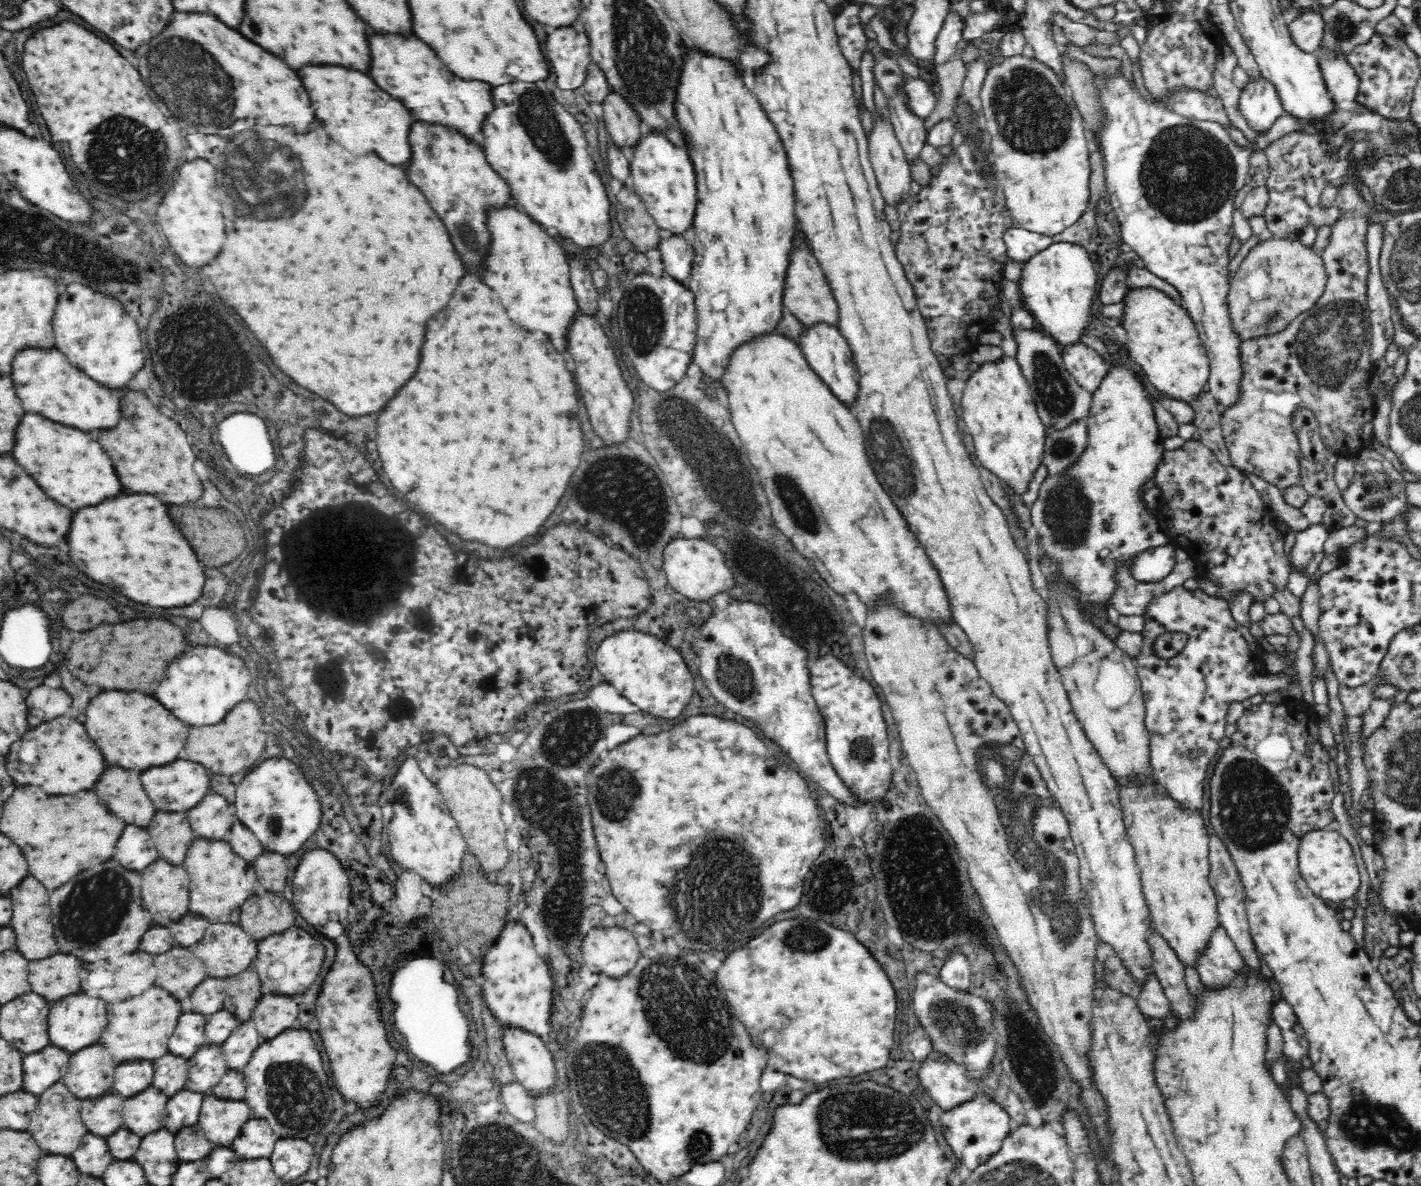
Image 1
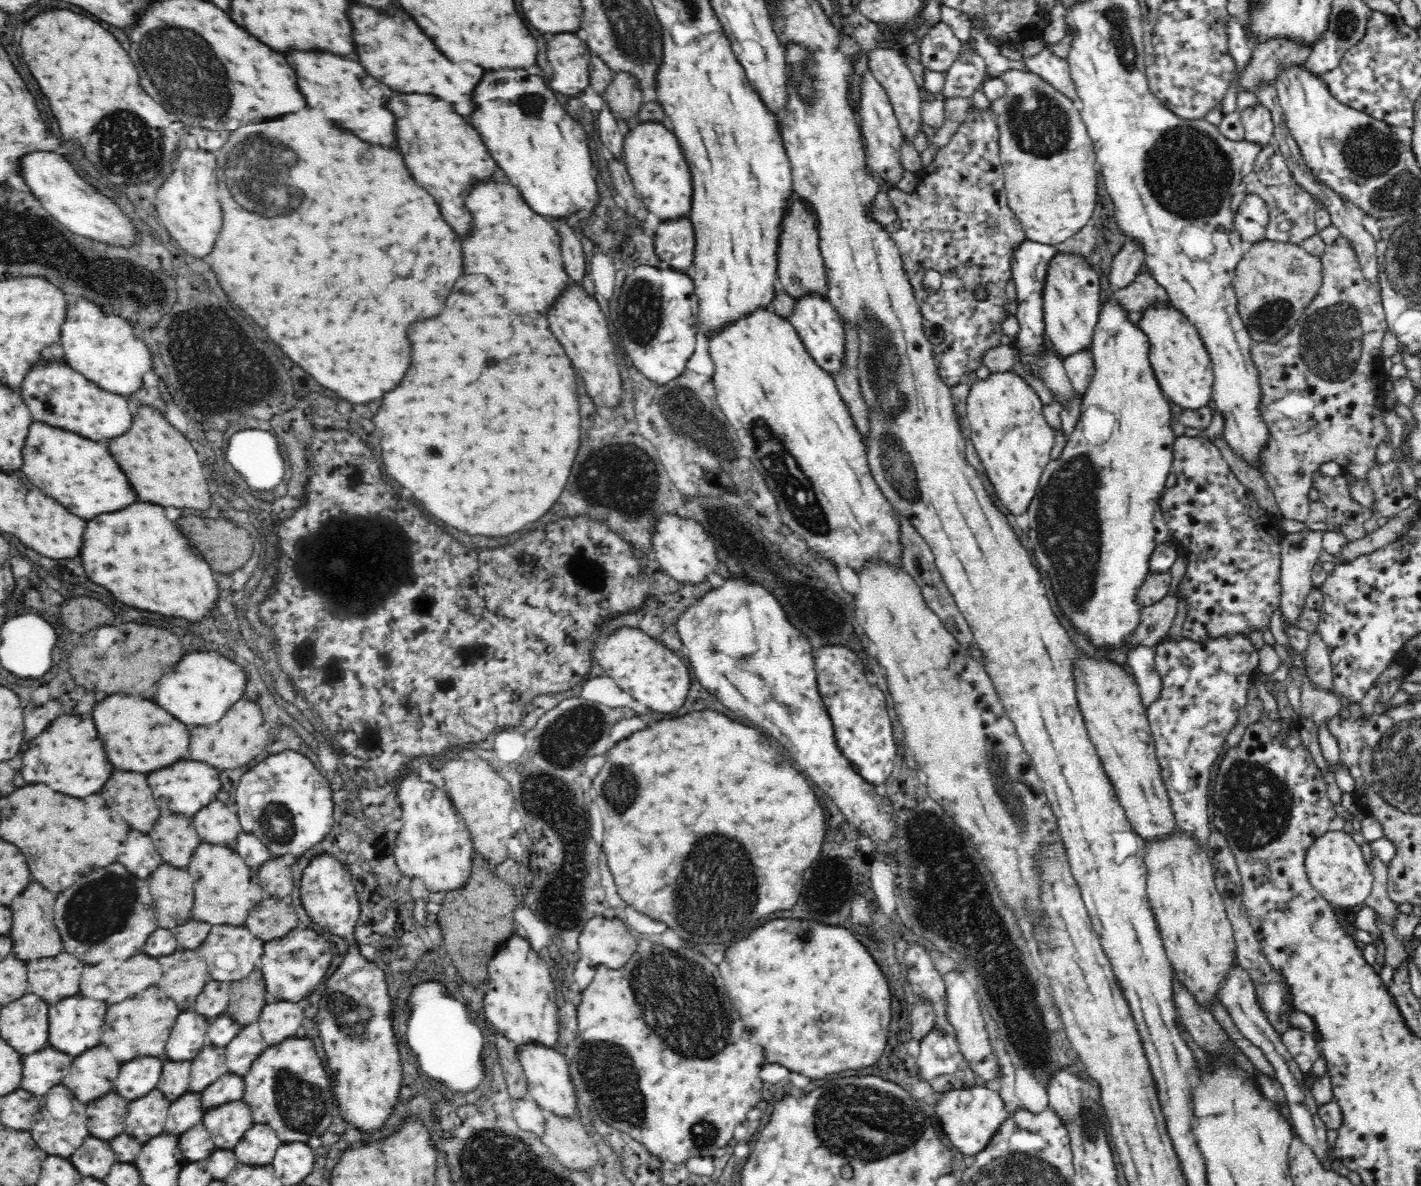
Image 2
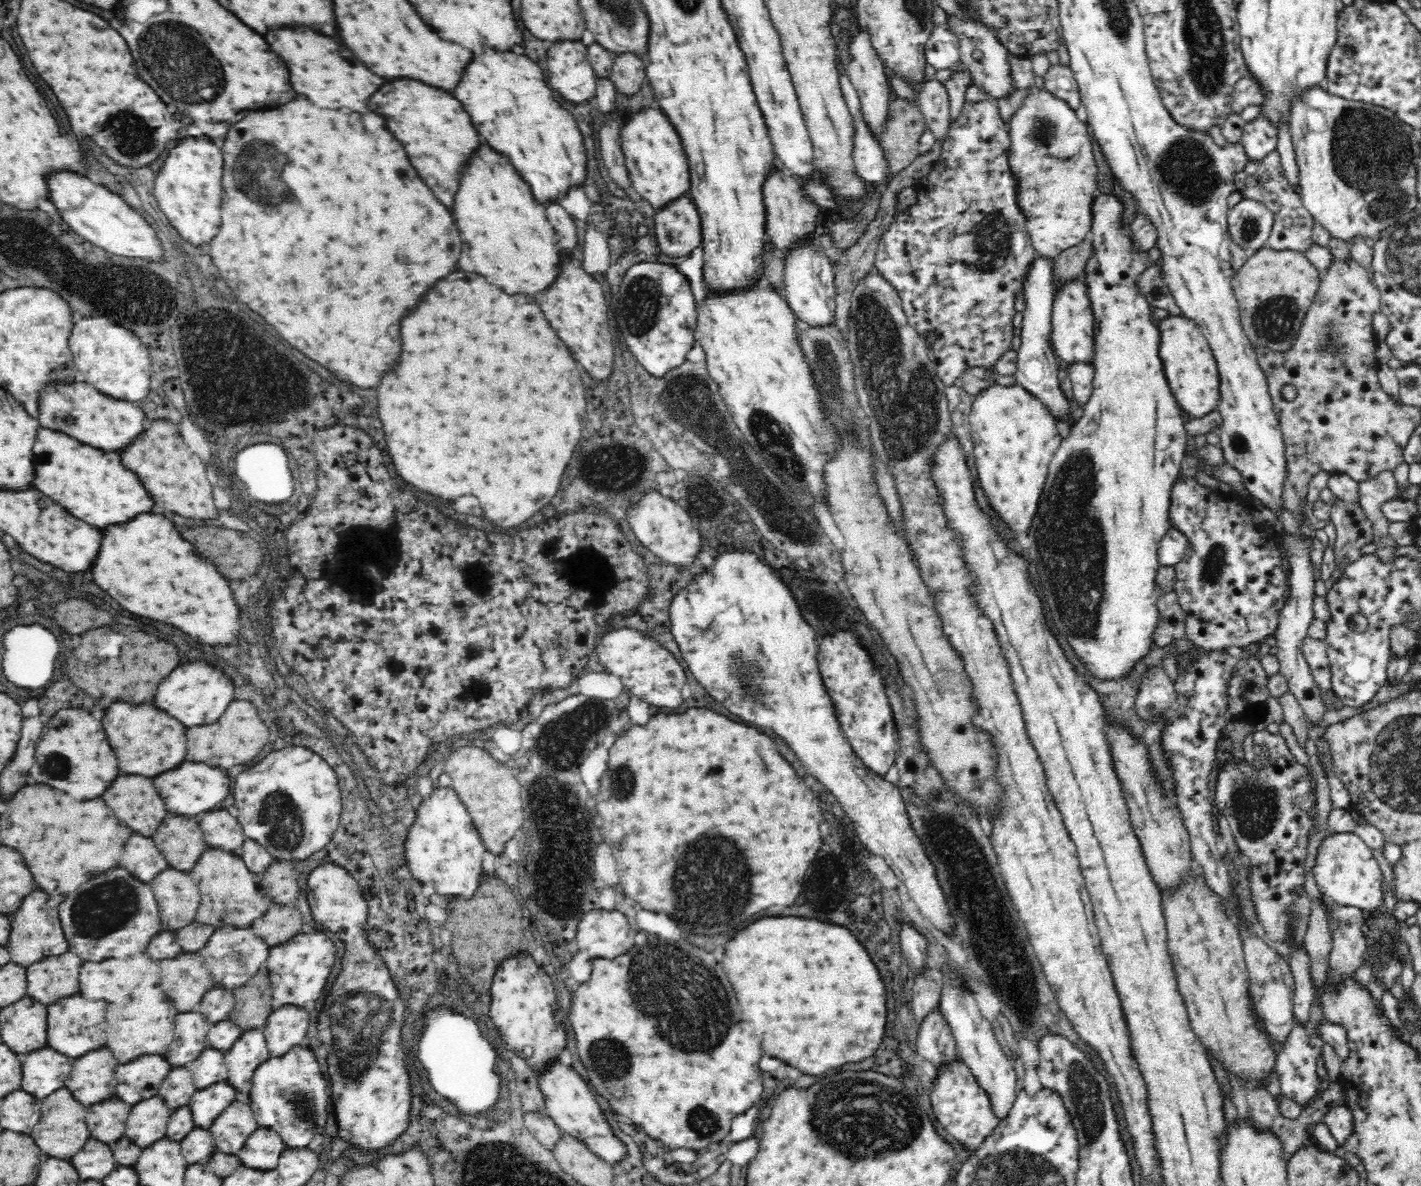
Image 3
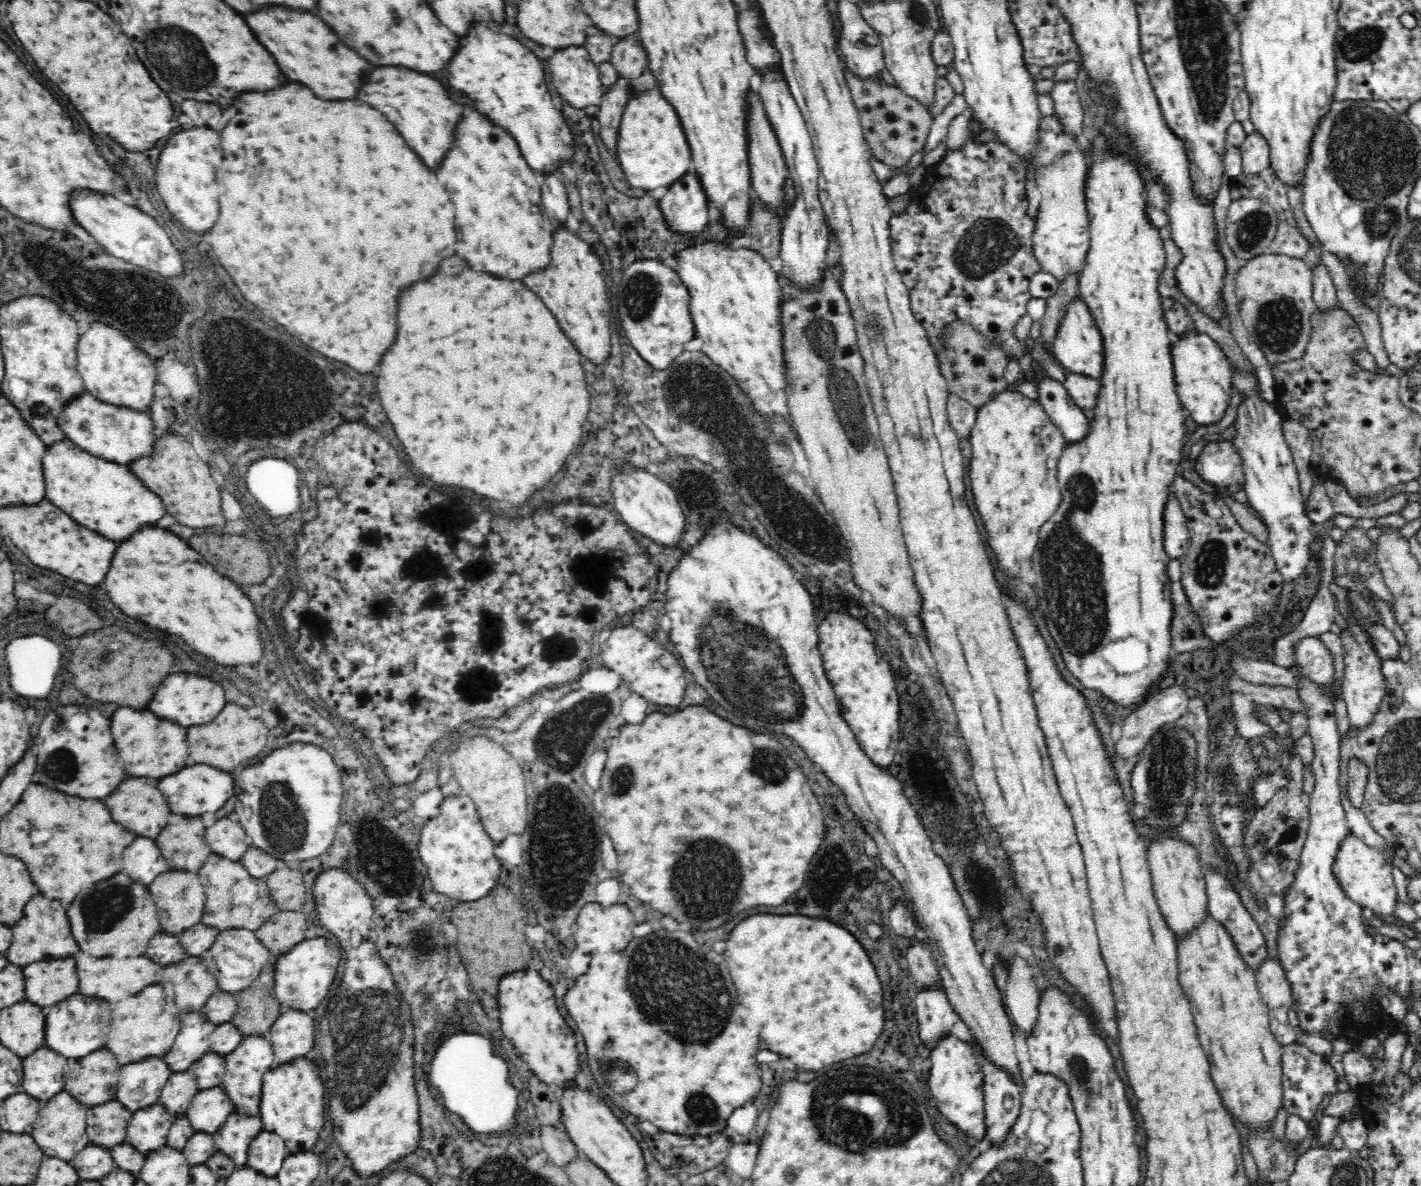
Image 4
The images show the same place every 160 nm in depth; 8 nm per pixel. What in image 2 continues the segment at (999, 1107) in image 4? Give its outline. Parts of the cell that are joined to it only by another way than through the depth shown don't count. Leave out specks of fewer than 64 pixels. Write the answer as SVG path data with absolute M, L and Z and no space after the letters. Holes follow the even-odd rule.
M955 969L946 973L943 981L945 984L945 1015L954 1030L959 1050L975 1077L986 1085L990 1085L990 1088L997 1090L1002 1082L1000 1059L992 1050L990 1036L986 1030L986 1020L982 1016L983 1005L976 1000L976 989L972 988L972 984L964 979L964 975Z

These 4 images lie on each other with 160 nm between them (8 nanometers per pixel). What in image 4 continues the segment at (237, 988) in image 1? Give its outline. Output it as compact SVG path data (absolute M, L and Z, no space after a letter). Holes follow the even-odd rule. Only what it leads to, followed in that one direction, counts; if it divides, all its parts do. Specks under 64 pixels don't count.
M266 964L260 976L244 990L234 993L236 1014L230 1022L243 1034L267 1036L285 1009L274 996L274 964Z

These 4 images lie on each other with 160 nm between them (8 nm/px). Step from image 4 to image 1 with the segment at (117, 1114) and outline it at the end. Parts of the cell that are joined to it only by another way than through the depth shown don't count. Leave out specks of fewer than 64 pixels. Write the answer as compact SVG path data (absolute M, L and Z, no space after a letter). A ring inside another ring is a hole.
M106 1094L96 1100L82 1100L82 1120L92 1134L112 1136L122 1128L122 1104L118 1094Z

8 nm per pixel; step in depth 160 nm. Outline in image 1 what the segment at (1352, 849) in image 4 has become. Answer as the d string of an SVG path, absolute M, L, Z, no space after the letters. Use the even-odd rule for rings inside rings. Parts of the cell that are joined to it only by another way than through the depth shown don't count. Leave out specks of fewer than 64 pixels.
M1316 829L1305 834L1299 849L1299 871L1313 893L1330 902L1348 905L1360 888L1360 868L1354 850L1338 831Z

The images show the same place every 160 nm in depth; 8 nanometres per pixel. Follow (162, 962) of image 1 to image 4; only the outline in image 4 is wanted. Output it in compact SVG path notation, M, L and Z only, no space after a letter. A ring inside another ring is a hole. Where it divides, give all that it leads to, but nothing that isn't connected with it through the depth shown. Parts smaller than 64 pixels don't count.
M194 956L186 958L182 964L164 968L162 986L164 992L176 1000L176 1006L182 1012L198 1012L210 996L220 990L204 960Z

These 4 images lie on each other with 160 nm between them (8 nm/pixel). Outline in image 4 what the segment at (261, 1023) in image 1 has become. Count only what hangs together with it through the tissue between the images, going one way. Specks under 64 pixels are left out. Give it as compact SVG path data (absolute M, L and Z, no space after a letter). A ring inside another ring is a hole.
M283 1009L267 1037L274 1049L276 1066L315 1054L316 1028L306 1012Z

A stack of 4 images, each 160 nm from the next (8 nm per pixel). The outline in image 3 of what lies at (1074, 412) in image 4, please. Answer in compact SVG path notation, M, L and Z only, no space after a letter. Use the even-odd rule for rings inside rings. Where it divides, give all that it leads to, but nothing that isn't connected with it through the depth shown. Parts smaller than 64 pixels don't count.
M1037 256L1033 267L1028 272L1024 288L1024 298L1027 306L1023 312L1021 344L1017 350L1018 367L1013 376L1016 378L1016 383L1040 400L1056 420L1072 426L1075 424L1072 411L1076 409L1076 406L1074 406L1070 397L1066 397L1066 393L1060 387L1057 376L1059 369L1056 363L1056 355L1053 353L1050 344L1053 303L1055 300L1052 276L1053 262L1054 260Z

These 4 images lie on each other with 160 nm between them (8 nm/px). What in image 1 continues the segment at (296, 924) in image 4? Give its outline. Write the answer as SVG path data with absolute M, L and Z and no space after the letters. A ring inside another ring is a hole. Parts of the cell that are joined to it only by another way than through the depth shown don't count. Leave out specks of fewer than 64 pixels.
M280 894L250 896L242 906L240 926L246 932L250 932L254 940L262 940L276 932L284 932L296 924L296 910L292 902L278 896Z

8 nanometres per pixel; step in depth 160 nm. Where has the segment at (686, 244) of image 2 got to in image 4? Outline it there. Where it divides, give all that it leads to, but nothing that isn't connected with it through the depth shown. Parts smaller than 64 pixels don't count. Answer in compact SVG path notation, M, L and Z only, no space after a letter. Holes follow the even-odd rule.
M685 172L667 189L659 207L674 231L680 231L689 240L698 240L703 226L710 218L710 201L698 173Z

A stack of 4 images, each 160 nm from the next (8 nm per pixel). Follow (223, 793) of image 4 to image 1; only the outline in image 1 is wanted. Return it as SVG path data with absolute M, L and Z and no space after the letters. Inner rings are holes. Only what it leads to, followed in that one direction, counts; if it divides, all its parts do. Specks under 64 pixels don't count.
M176 760L166 766L150 768L142 774L142 782L144 782L144 788L146 788L148 796L152 798L156 810L164 810L164 812L190 810L196 804L200 804L210 790L210 776L208 776L206 768L202 764L196 764L190 760Z

